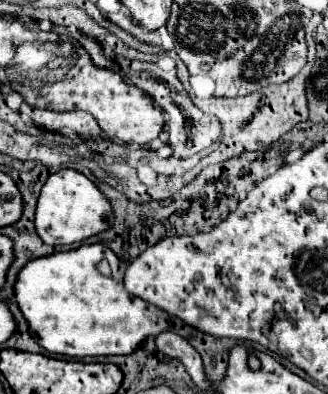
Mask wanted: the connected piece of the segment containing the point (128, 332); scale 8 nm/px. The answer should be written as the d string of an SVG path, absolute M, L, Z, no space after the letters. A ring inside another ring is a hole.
M104 244L82 246L78 250L58 252L48 258L36 258L28 262L28 266L20 272L16 282L16 300L26 320L30 322L30 332L34 336L38 332L38 344L44 350L70 358L120 356L120 354L132 354L132 350L136 350L136 346L140 346L148 336L158 334L158 324L150 312L148 302L132 298L124 290L124 284L120 282L120 278L116 278L118 268L120 268L118 256ZM102 260L110 262L114 270L112 276L104 276L98 272L98 264Z

